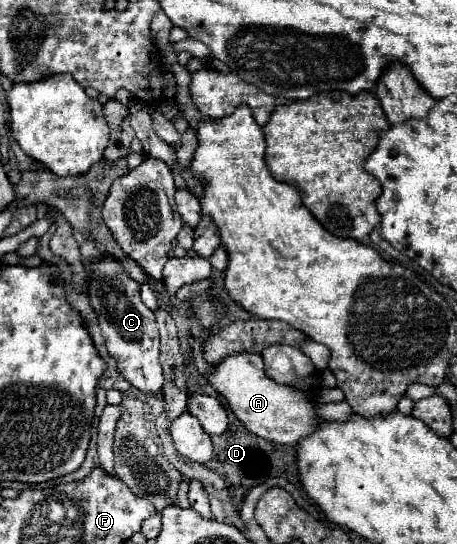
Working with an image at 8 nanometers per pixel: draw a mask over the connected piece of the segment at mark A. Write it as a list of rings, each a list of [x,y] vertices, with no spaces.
[[[256,353],[230,355],[214,367],[214,373],[208,377],[208,381],[228,399],[232,413],[246,425],[246,429],[262,439],[280,445],[298,445],[302,437],[316,433],[320,427],[316,405],[306,397],[306,393],[270,379],[264,373],[262,357]]]

